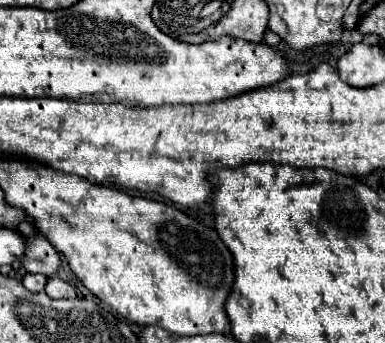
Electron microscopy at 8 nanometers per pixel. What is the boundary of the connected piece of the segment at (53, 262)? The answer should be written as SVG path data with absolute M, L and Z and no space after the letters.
M35 235L27 239L27 251L23 253L21 263L27 273L43 273L51 277L59 267L59 255L45 237Z

